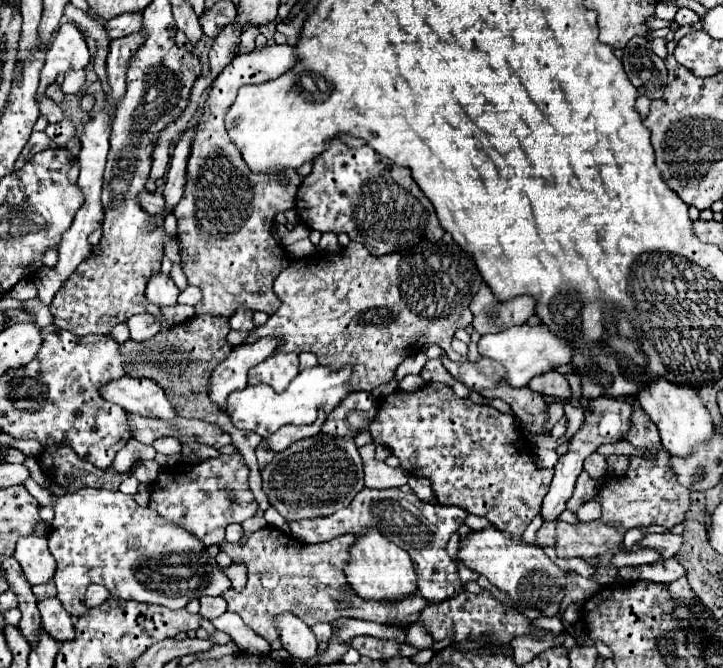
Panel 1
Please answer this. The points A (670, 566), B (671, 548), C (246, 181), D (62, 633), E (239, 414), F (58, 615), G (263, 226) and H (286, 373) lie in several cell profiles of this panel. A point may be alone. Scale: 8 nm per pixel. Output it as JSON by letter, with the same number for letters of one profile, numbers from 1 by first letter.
{"A":1,"B":2,"C":3,"D":4,"E":5,"F":4,"G":3,"H":6}

